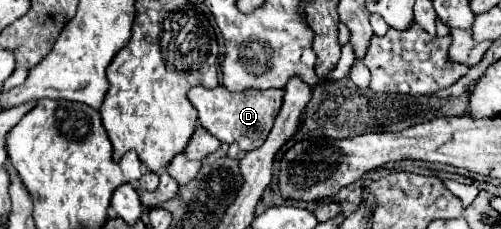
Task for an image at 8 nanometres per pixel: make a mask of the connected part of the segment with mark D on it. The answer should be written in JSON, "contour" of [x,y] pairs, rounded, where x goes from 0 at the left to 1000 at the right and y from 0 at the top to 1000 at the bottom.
{"contour":[[[391,376],[375,402],[379,445],[395,480],[395,533],[407,550],[423,594],[431,594],[447,629],[475,620],[479,655],[499,664],[531,611],[535,576],[543,568],[547,515],[563,472],[563,393],[483,393],[459,402],[447,376],[407,384]]]}

